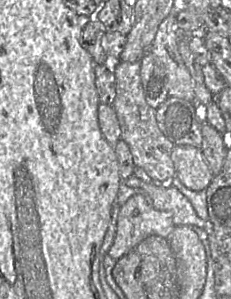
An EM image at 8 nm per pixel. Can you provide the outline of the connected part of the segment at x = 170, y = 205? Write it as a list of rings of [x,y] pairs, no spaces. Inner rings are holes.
[[[144,183],[140,189],[141,193],[150,198],[154,208],[170,213],[175,227],[200,227],[208,233],[214,228],[208,219],[200,218],[197,215],[187,197],[175,187]]]

